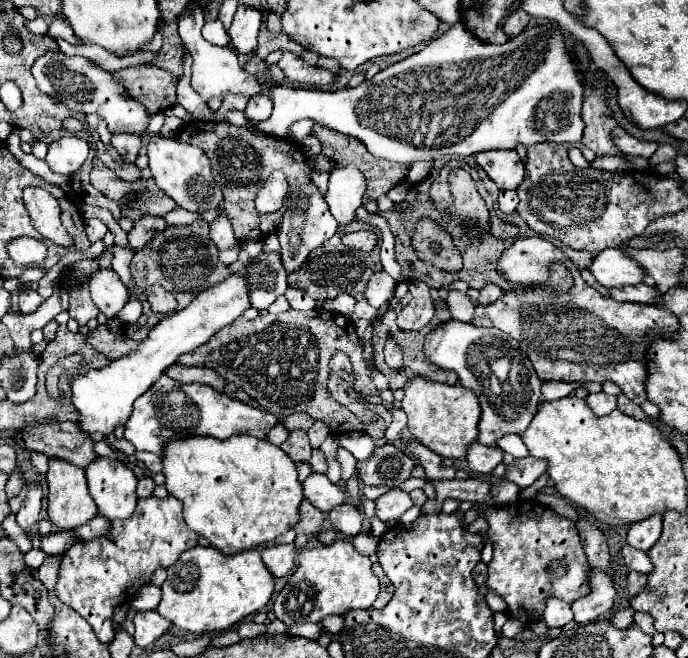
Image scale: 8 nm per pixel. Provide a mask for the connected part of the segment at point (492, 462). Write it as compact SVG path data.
M472 442L466 452L466 462L468 468L476 474L490 474L496 468L496 464L502 462L502 456L504 452L500 448L488 448L484 444Z

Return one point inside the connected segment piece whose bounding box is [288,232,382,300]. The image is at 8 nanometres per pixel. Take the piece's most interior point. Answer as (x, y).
(331, 270)

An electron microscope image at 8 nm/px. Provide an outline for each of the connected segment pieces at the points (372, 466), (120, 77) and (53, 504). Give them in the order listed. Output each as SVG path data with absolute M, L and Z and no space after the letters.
M394 444L376 446L368 460L356 464L358 476L366 486L388 486L394 488L410 478L414 460Z
M136 66L112 72L116 82L128 90L128 96L138 100L148 114L164 112L174 104L176 80L170 72L154 66Z
M50 458L50 470L48 470L46 478L48 478L48 518L60 530L80 528L98 514L98 508L88 494L86 476L84 476L82 468L72 466L70 462L64 462L60 458L58 460Z

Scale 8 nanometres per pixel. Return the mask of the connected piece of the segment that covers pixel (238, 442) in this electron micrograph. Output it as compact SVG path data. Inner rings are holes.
M238 434L228 438L226 442L218 442L218 438L178 438L178 440L170 440L164 444L162 450L162 472L166 476L166 490L170 496L178 498L184 504L184 520L188 524L190 530L194 530L198 536L204 536L210 540L210 544L214 548L218 548L224 554L236 554L242 550L252 550L260 544L266 544L270 540L274 540L276 536L284 534L286 530L290 530L294 526L294 522L298 522L298 506L302 502L302 484L298 482L298 474L296 474L296 466L294 462L284 454L284 450L272 446L268 440L258 440L254 436L246 436L246 434Z

